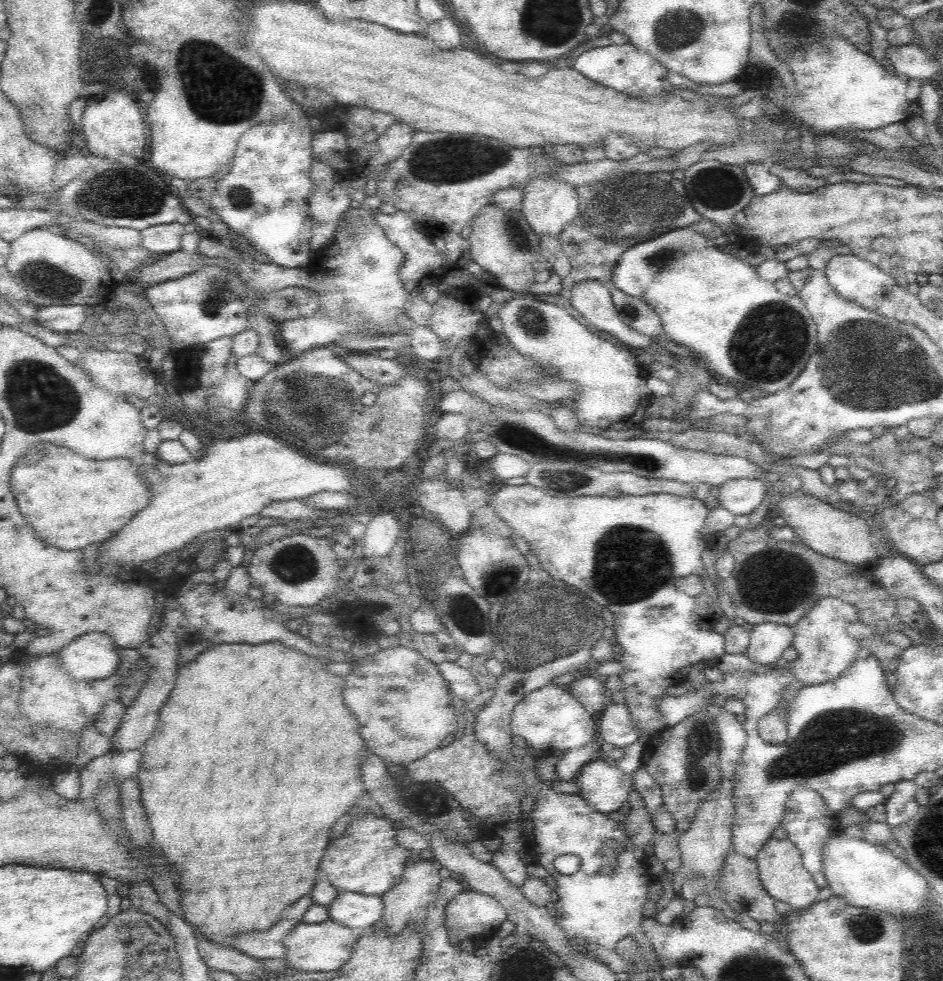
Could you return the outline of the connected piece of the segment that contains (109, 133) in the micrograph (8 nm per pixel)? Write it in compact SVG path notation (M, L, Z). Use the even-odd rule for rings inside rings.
M121 89L110 90L102 96L94 96L86 103L82 116L81 131L88 141L87 148L92 155L106 159L116 159L120 156L130 156L142 160L146 150L146 121L142 118L140 104L136 98L120 92Z

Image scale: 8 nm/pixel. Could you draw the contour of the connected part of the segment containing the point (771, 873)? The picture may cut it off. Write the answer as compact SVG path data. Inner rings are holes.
M770 837L757 854L756 862L761 885L773 899L790 904L791 910L804 910L817 901L820 888L804 868L801 852L790 839Z

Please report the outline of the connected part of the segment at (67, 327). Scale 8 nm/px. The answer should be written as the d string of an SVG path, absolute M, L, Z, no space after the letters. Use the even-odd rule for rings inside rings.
M50 304L40 306L35 319L40 326L54 332L78 332L88 318L88 305Z

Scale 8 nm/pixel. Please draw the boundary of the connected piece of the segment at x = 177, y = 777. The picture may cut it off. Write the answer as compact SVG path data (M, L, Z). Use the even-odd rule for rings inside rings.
M282 642L211 644L194 661L179 668L177 680L174 690L160 709L154 733L142 748L141 765L136 777L140 783L141 803L154 830L154 842L180 876L178 890L182 896L183 918L191 927L197 928L204 938L224 944L228 936L263 931L274 926L292 902L304 894L310 894L312 886L316 884L314 874L318 870L322 852L330 842L334 822L350 808L358 806L360 796L366 795L361 779L361 764L368 752L360 735L356 715L342 700L345 677L330 673L326 660L288 648Z

